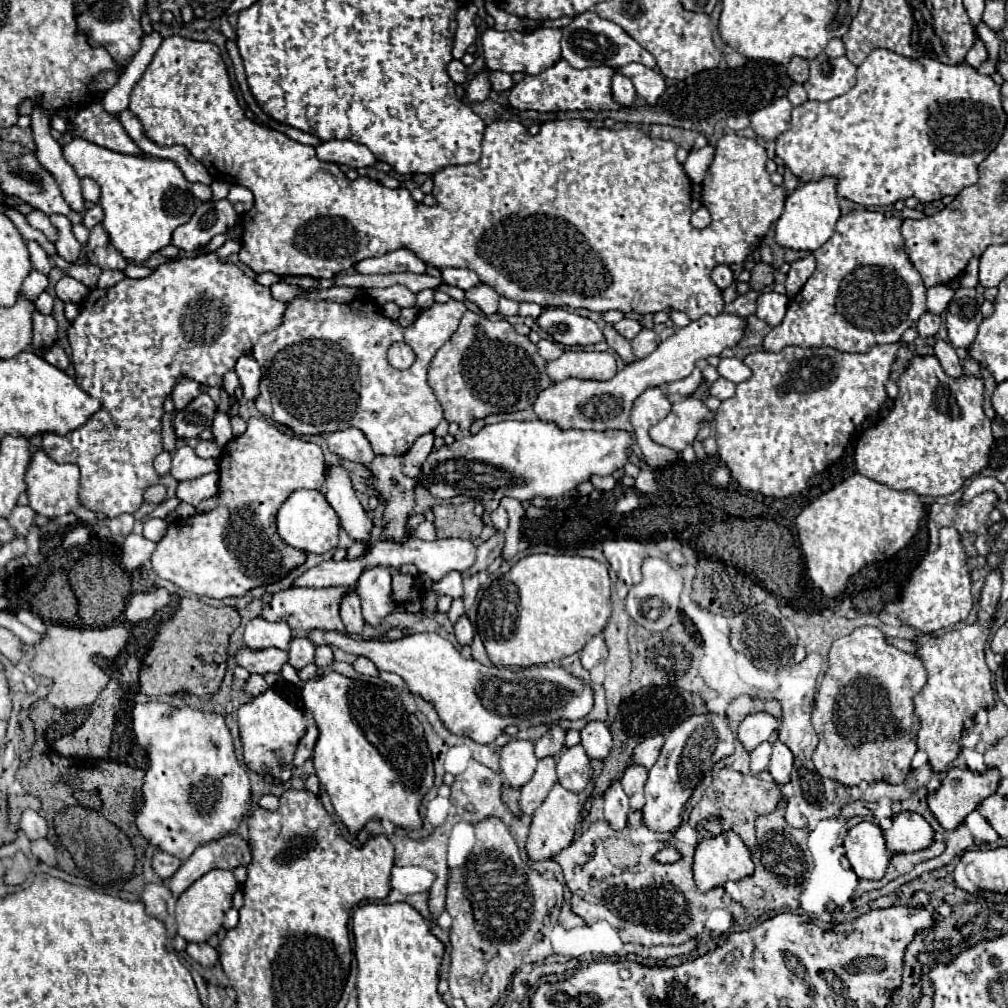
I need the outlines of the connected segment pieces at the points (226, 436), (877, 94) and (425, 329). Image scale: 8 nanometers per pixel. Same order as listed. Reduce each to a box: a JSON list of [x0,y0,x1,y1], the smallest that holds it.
[[212,411,234,447],[776,49,1006,207],[254,295,466,455]]

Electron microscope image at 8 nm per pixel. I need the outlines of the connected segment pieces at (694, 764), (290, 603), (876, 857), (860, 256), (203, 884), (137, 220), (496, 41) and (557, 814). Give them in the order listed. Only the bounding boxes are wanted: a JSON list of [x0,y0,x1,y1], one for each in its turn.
[[642,713,736,831],[262,587,354,637],[844,821,890,879],[764,209,926,353],[176,869,238,943],[64,137,198,263],[482,27,562,75],[526,783,582,861]]

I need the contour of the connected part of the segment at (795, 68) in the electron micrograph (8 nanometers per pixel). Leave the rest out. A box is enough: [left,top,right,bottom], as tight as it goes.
[788,57,808,83]

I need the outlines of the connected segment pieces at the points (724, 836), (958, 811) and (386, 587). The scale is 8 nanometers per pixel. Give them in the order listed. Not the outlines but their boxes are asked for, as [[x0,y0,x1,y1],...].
[[694,831,754,891],[928,767,1000,829],[356,567,394,625]]

